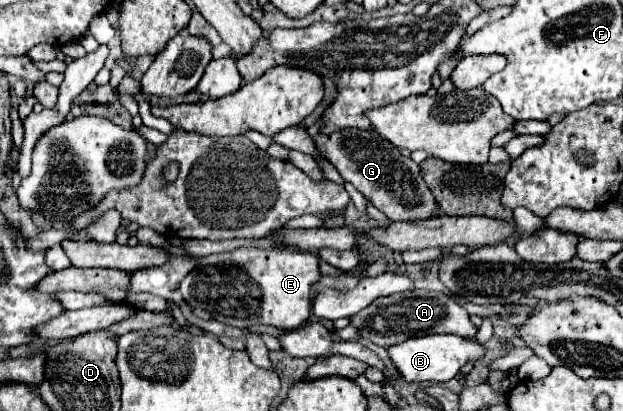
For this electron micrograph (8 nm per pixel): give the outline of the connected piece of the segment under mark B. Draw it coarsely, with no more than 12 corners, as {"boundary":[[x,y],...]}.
{"boundary":[[452,334],[388,352],[406,382],[442,384],[486,348]]}

